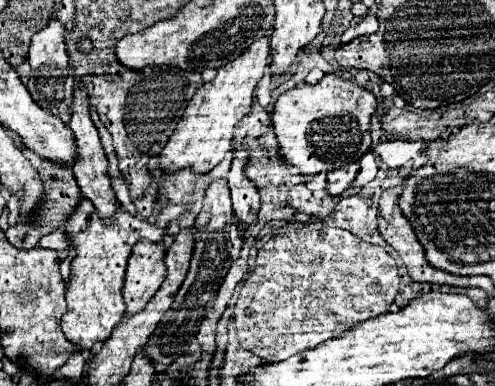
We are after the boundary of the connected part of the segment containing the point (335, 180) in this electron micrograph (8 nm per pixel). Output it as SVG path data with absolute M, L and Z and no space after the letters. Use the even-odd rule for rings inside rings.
M351 162L343 168L335 168L327 174L327 190L331 196L339 196L345 188L349 188L359 172L359 162Z

